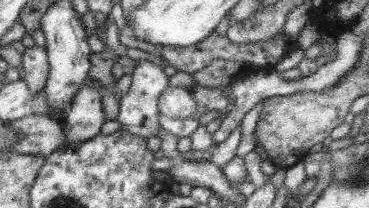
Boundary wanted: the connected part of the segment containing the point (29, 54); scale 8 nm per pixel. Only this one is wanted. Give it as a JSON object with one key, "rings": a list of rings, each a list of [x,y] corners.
{"rings":[[[33,45],[22,49],[20,79],[27,83],[31,93],[39,93],[44,89],[48,78],[48,61],[44,47]]]}

